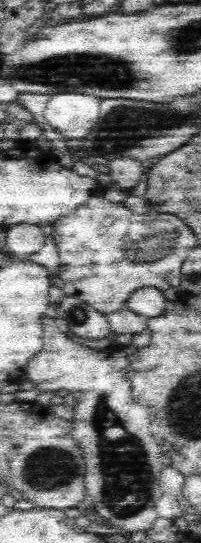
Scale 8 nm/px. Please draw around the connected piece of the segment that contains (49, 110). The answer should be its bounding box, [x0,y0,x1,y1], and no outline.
[43,92,100,138]

